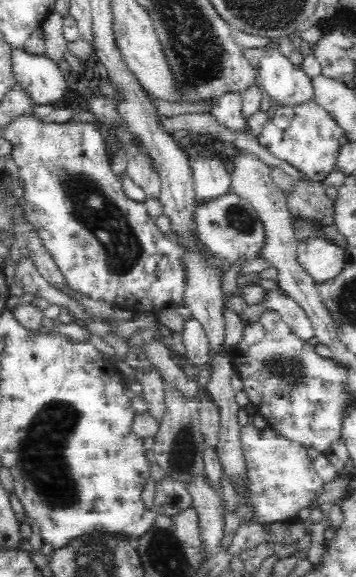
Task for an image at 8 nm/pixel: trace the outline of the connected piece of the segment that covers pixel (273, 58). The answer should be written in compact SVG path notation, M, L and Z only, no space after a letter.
M278 46L264 49L256 69L257 83L276 104L294 105L313 97L311 78Z

